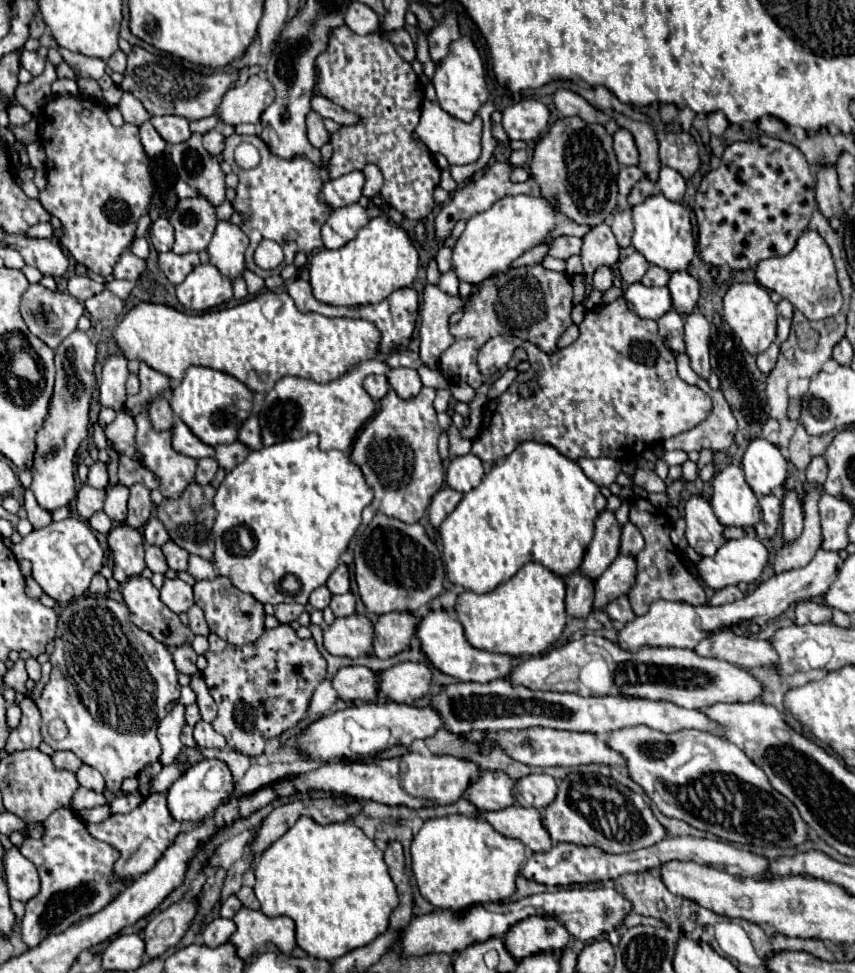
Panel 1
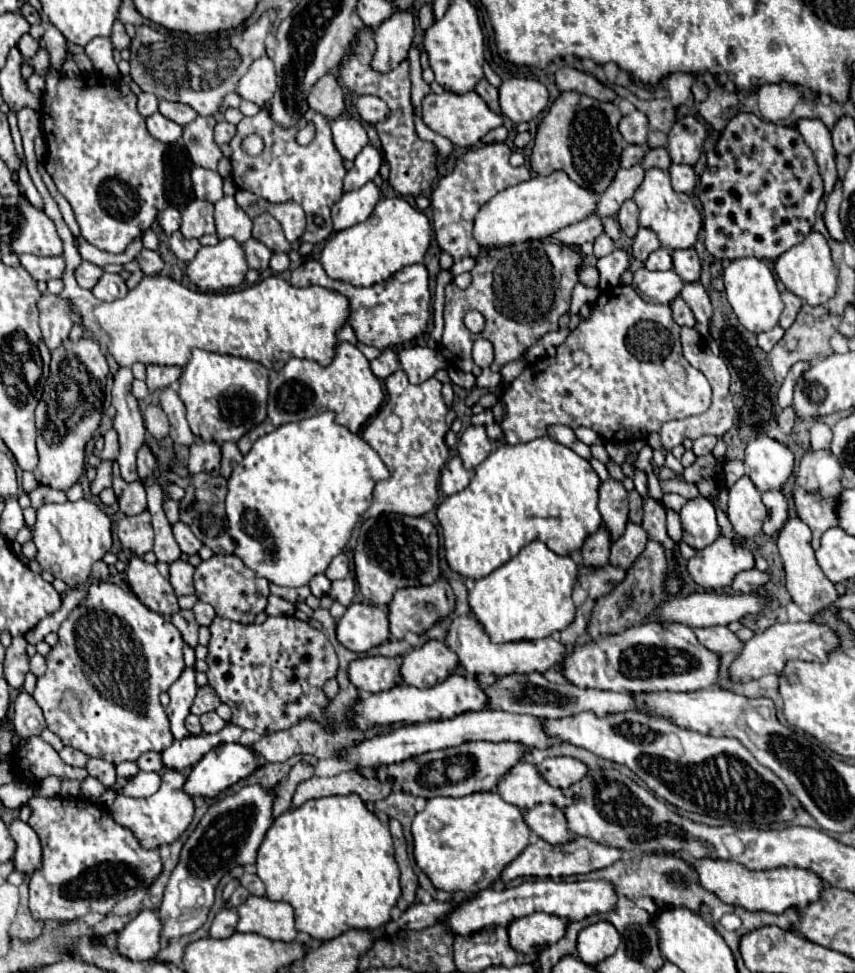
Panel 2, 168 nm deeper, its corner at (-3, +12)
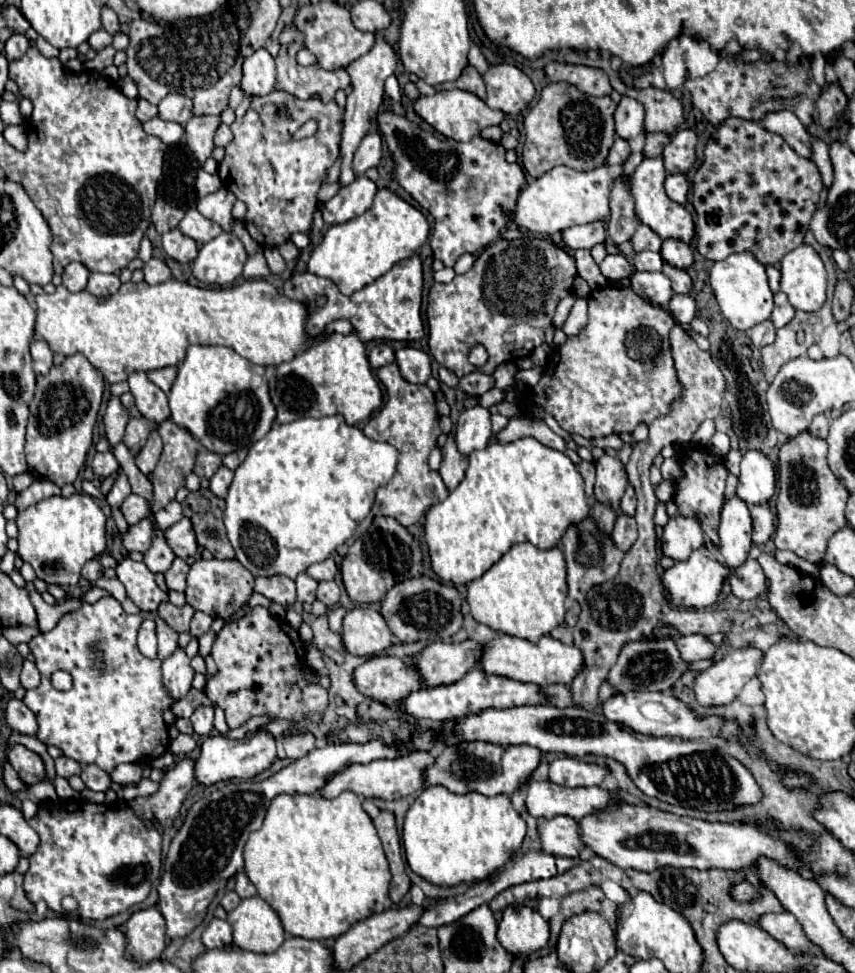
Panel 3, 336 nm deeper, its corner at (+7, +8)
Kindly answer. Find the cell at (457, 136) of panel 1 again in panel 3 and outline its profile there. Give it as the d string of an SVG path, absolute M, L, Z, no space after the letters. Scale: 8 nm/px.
M441 90L435 96L421 96L413 102L415 112L431 124L437 132L441 132L447 138L453 138L457 142L469 142L473 136L477 136L487 126L499 126L505 114L501 110L491 110L477 94L469 94L467 90Z

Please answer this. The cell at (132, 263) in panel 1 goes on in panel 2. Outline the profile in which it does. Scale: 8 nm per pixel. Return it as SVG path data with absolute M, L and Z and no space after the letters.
M143 248L139 254L137 254L137 262L139 262L139 268L143 274L157 274L161 268L163 268L163 260L157 252L153 250L147 250Z

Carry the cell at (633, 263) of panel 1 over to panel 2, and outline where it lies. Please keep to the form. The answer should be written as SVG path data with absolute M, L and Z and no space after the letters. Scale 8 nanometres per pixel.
M641 228L641 230L637 232L637 236L633 238L633 250L631 250L631 256L633 256L635 260L645 262L647 256L649 256L651 252L659 250L659 248L661 248L661 244L659 244L657 236L655 236L651 230Z

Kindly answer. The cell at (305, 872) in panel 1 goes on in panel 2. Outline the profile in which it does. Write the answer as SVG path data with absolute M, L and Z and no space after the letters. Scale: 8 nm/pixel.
M349 794L349 796L327 796L327 798L317 798L317 800L307 800L303 806L299 808L291 808L285 814L281 814L273 826L267 830L259 850L257 850L257 876L261 878L261 882L267 888L267 898L275 900L275 902L289 902L295 908L295 928L299 932L307 932L311 938L315 940L333 940L337 936L341 936L347 930L377 930L383 924L387 924L391 920L391 908L397 904L399 896L401 896L401 888L399 888L399 868L395 862L395 848L393 848L393 840L391 840L391 832L389 828L385 828L379 818L369 812L363 804L363 800L357 794Z

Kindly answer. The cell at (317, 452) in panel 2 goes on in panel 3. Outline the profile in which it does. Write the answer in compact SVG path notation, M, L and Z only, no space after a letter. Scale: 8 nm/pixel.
M341 414L273 424L273 428L249 448L247 458L235 470L225 498L225 528L237 560L253 576L283 574L293 580L311 564L323 562L337 546L353 536L357 524L371 512L375 488L385 486L393 478L397 456L399 452L393 446L367 438L359 426L349 426Z

